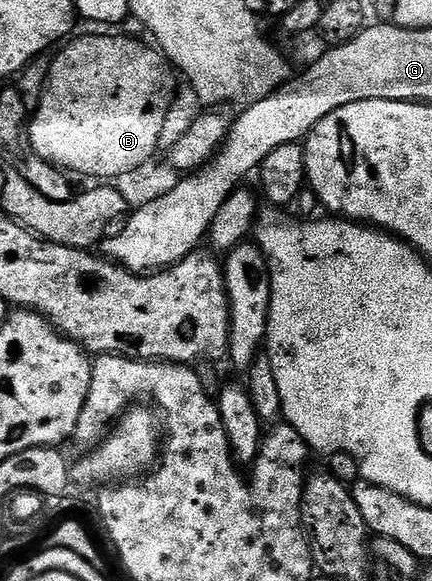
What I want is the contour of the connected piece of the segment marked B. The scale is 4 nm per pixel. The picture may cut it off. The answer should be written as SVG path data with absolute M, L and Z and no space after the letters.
M119 36L69 40L48 69L44 94L34 105L34 112L26 125L26 141L32 144L35 156L61 171L72 175L81 173L84 177L115 179L149 164L155 158L152 156L156 148L161 148L160 132L164 129L164 114L170 105L164 102L160 69L146 46L139 45L131 36Z

